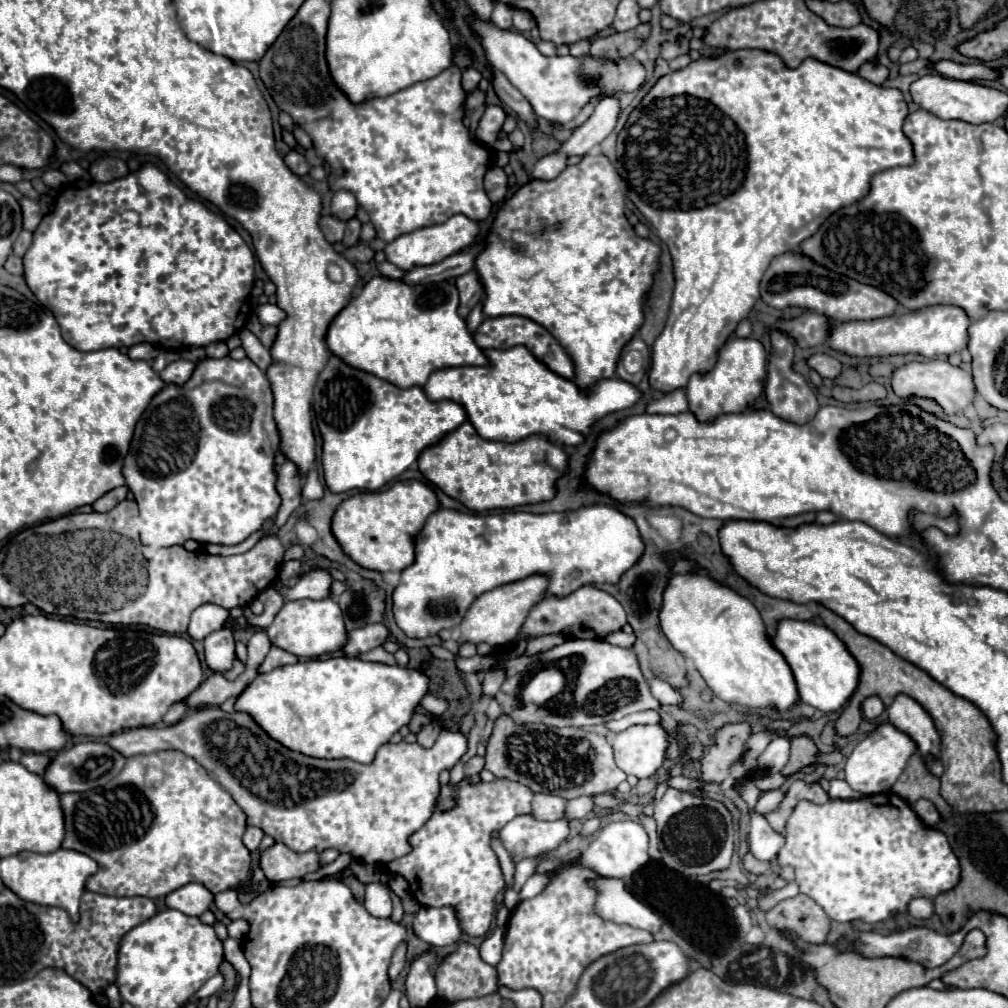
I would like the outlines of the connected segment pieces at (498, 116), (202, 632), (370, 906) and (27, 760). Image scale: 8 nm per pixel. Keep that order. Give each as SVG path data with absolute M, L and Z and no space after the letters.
M488 105L486 111L482 113L480 121L478 121L478 129L476 129L476 139L480 143L484 143L486 147L494 147L496 143L496 137L500 133L500 127L506 119L506 113L502 111L502 107L494 107L494 105Z
M212 603L200 605L198 609L194 609L194 613L190 617L188 635L196 641L204 641L210 633L222 629L226 621L228 621L228 611L226 609L222 609L218 605L212 605Z
M366 885L364 905L374 917L390 917L392 913L390 889L380 889L378 885Z
M24 753L22 759L20 759L20 763L28 771L32 771L36 775L42 775L44 773L44 767L50 763L50 757L48 755L42 755L42 753Z

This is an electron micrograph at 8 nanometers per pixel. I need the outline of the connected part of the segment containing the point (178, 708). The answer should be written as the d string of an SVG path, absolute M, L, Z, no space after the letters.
M174 703L174 705L170 707L170 711L166 713L166 717L164 717L164 723L168 723L168 725L176 723L184 713L186 713L186 705L184 705L184 703Z

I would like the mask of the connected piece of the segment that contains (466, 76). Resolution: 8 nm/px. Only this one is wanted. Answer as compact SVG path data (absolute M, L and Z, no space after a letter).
M466 69L466 71L462 73L462 87L464 87L464 93L470 95L470 93L476 89L478 81L480 81L480 73L474 71L474 69Z

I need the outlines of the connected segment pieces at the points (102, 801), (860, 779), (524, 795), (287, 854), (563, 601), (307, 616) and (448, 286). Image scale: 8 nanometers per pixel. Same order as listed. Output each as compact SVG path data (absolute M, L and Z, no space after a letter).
M158 751L158 753L150 753L150 755L128 757L128 763L120 771L120 775L116 775L116 779L112 779L106 787L98 787L98 789L86 791L86 793L60 795L60 803L62 803L64 827L66 827L66 835L64 835L62 847L80 851L80 853L92 857L98 863L98 873L92 875L90 881L86 881L86 889L88 891L102 893L102 895L114 895L114 897L136 897L136 895L142 895L142 897L156 899L156 897L164 897L164 895L172 893L174 889L186 885L186 883L202 883L208 891L226 891L226 889L238 887L240 883L244 883L248 879L250 861L252 859L250 859L250 851L242 843L242 833L244 833L244 827L246 827L244 811L236 805L232 795L208 775L208 771L202 765L198 765L194 759L186 757L180 751Z
M882 723L864 741L860 741L856 745L856 749L852 751L852 755L848 757L846 767L844 767L846 781L852 789L856 789L860 793L876 795L876 793L892 787L892 783L902 775L904 767L908 765L908 759L916 751L918 751L918 745L914 743L914 739L910 735L902 733L892 723Z
M464 777L456 785L440 785L440 795L436 799L436 807L432 817L424 823L420 831L414 831L408 837L408 843L412 851L400 859L394 859L386 863L386 869L390 873L402 875L410 885L412 893L416 893L416 899L424 907L444 907L450 905L456 909L456 915L462 923L462 929L470 937L484 937L492 925L494 919L494 899L504 889L504 879L500 871L500 863L490 849L492 833L500 831L508 821L512 821L516 815L524 815L532 811L532 791L524 787L522 783L510 781L510 779L494 779L492 783L476 783L470 777Z
M274 843L272 847L260 853L260 867L270 883L278 883L314 873L322 867L322 863L320 863L320 851L316 849L296 853L284 843Z
M584 585L564 597L556 597L556 595L544 597L530 611L530 615L528 615L520 635L514 639L514 643L526 635L538 637L538 635L546 635L546 633L564 633L566 637L572 637L572 639L578 639L578 637L580 639L602 639L610 631L622 629L624 623L626 623L626 613L624 613L622 605L610 593L596 589L594 585Z
M334 599L286 601L284 607L274 617L274 623L266 629L266 633L272 641L272 645L296 655L298 659L314 659L324 653L338 651L346 643L342 611Z
M388 277L370 279L358 293L358 301L348 303L328 325L326 345L332 355L342 359L346 365L380 377L396 387L422 387L432 371L446 367L466 367L484 365L486 357L482 349L476 347L472 335L466 329L466 321L456 313L458 291L450 281L428 283L428 285L408 285Z

